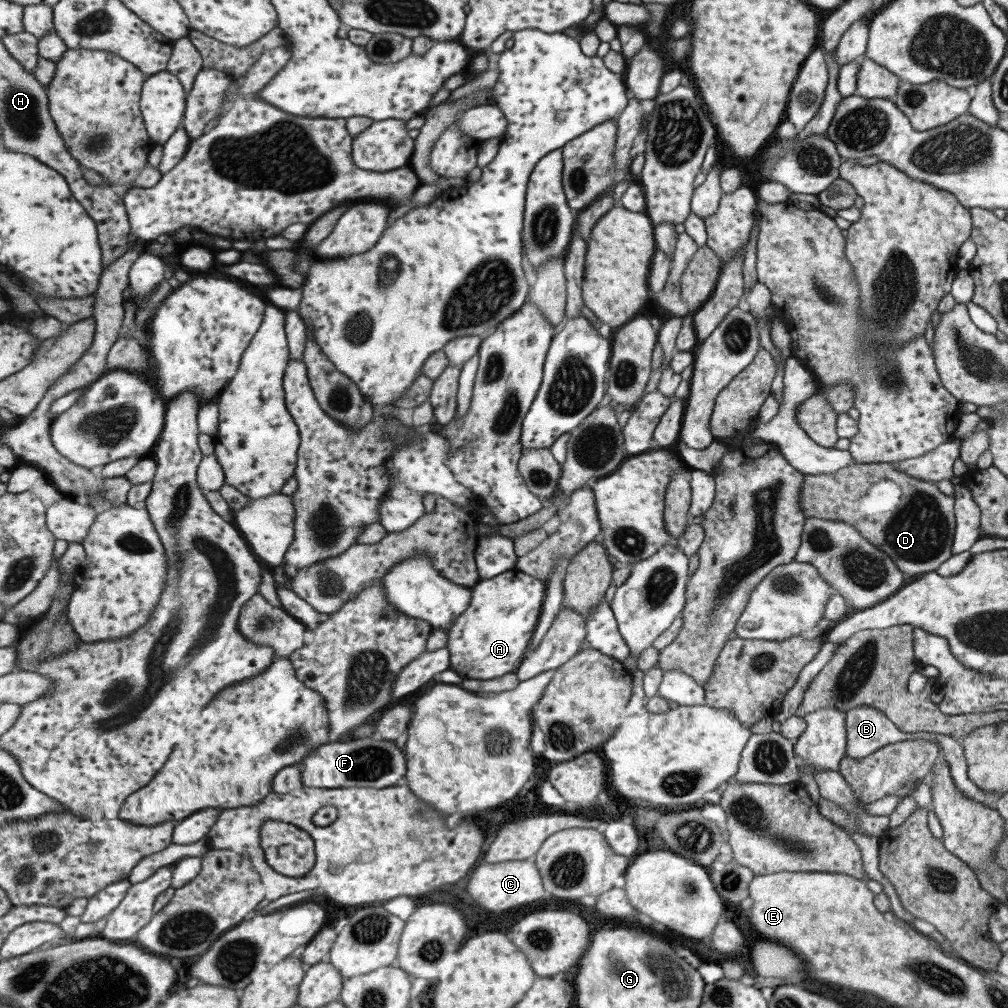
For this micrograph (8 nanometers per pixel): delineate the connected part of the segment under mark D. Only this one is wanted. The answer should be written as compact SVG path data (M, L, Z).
M893 463L858 464L830 474L803 475L799 508L805 517L833 519L853 525L861 536L891 558L899 571L909 576L935 571L951 557L954 535L954 498L939 492L933 482L911 478L893 467Z

